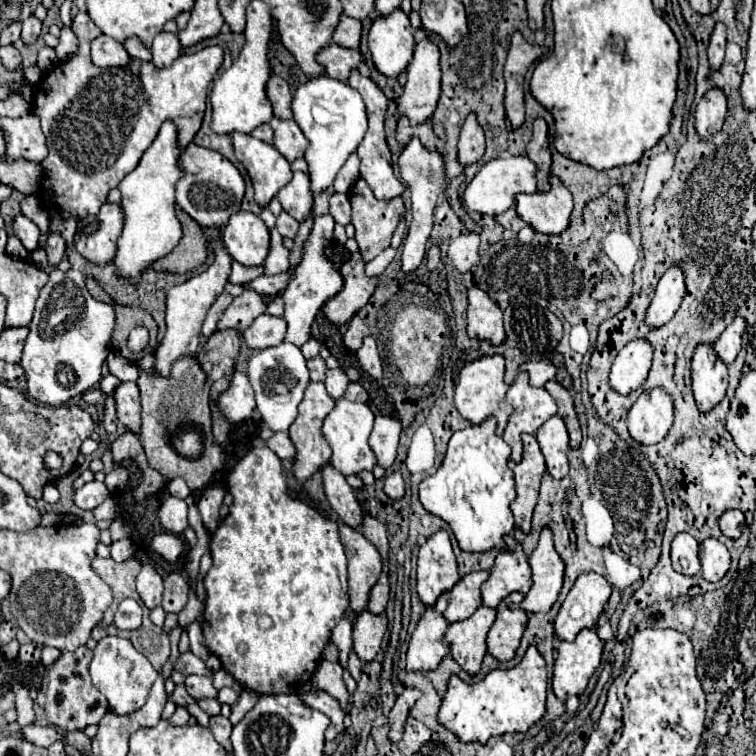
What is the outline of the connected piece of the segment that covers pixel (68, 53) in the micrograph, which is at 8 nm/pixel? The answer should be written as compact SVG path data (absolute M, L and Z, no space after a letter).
M69 26L61 28L61 36L59 36L59 46L55 48L59 60L67 60L77 52L77 38L73 34L73 30Z

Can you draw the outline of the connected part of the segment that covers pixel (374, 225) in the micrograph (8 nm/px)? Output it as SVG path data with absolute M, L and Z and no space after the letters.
M359 178L351 186L351 192L347 196L349 196L351 208L353 208L351 224L355 226L355 240L359 244L359 252L363 256L363 262L371 262L377 254L381 254L391 244L391 236L399 222L399 216L405 212L403 200L401 200L401 196L395 196L391 200L375 200L371 188L367 186L367 182L363 178Z

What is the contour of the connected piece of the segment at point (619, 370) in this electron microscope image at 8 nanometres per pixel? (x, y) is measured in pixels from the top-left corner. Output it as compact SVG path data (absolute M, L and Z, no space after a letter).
M645 338L631 340L615 358L611 366L611 386L621 394L637 390L651 368L653 346Z

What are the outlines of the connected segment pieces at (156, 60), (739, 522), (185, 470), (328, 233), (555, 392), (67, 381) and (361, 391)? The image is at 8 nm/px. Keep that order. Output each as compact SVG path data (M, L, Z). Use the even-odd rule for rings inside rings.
M161 32L159 36L155 36L153 46L151 46L151 54L153 54L153 64L157 68L167 68L173 64L173 60L183 52L177 34L167 34Z
M727 510L721 518L719 518L719 526L721 526L721 532L731 538L731 540L737 540L745 528L745 516L741 510Z
M151 350L151 352L145 352L145 356L137 362L137 368L139 368L137 386L141 390L141 408L143 408L143 426L139 436L141 436L151 468L159 470L169 480L175 476L183 478L193 492L205 488L211 482L213 474L225 466L227 452L223 446L215 442L215 436L211 432L209 384L207 384L207 374L203 372L197 356L183 356L183 360L175 360L169 376L151 376L151 368L155 368L155 350ZM189 424L195 424L203 430L205 450L195 460L183 458L171 446L171 436L179 428Z
M329 212L323 216L317 216L313 220L311 236L307 236L307 244L303 244L303 260L299 262L299 268L295 268L295 276L283 292L283 300L285 300L283 318L287 320L287 326L289 326L287 334L285 334L285 342L291 342L295 346L303 346L309 340L311 324L313 324L317 312L325 306L325 302L329 298L333 298L343 288L343 278L341 278L339 270L325 256L325 248L333 240L333 228L335 228L335 220Z
M551 380L545 384L545 390L553 396L553 400L557 402L557 414L563 418L569 438L571 438L571 448L579 448L581 444L581 426L579 426L579 418L577 412L573 408L573 396L569 394L567 388L563 388L559 382Z
M43 248L29 252L27 260L37 268L43 268L43 272L49 274L49 280L37 298L21 364L25 370L29 394L43 404L59 406L99 384L101 366L109 354L107 342L115 328L115 308L111 302L95 300L87 292L85 276L79 270L71 268L63 272L61 268L51 268ZM59 368L61 380L57 374Z
M349 382L349 388L345 390L345 398L353 402L367 402L367 390L357 382Z

